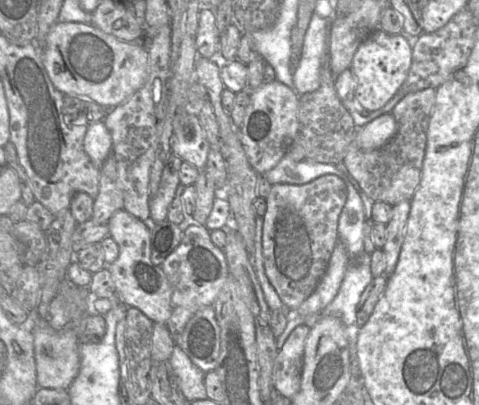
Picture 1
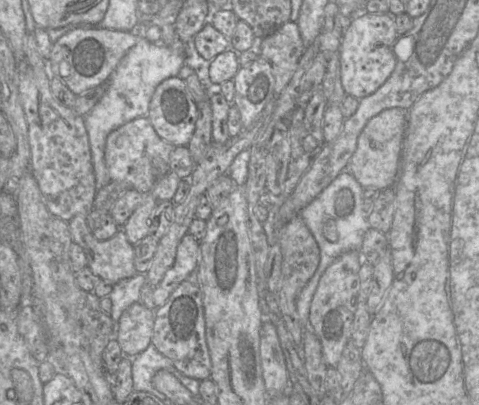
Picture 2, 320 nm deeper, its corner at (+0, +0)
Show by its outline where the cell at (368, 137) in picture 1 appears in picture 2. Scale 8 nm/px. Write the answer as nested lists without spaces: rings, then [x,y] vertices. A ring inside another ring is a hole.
[[[397,107],[385,109],[370,119],[359,135],[357,148],[350,159],[348,170],[364,189],[384,190],[395,186],[401,170],[407,112]]]

